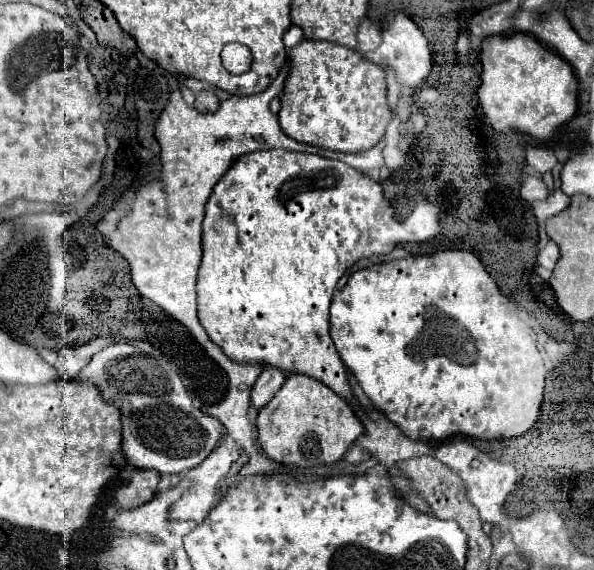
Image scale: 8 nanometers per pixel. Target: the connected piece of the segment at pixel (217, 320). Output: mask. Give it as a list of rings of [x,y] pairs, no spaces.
[[[253,151],[247,155],[241,155],[229,171],[215,183],[213,193],[205,205],[205,219],[203,219],[203,261],[199,267],[199,277],[197,277],[197,295],[199,295],[199,319],[207,331],[207,335],[221,345],[221,349],[233,357],[237,363],[259,363],[259,365],[273,365],[279,367],[287,373],[305,373],[333,391],[337,391],[343,399],[351,401],[353,393],[347,381],[347,369],[341,361],[341,357],[335,351],[335,345],[329,335],[329,305],[331,305],[331,295],[335,291],[337,281],[341,275],[359,259],[371,257],[371,255],[383,255],[389,253],[393,247],[399,243],[397,237],[399,223],[393,217],[393,207],[391,203],[383,197],[383,189],[377,181],[369,179],[367,175],[359,173],[353,167],[347,167],[341,161],[325,159],[319,155],[309,155],[309,153],[293,153],[293,151]]]

